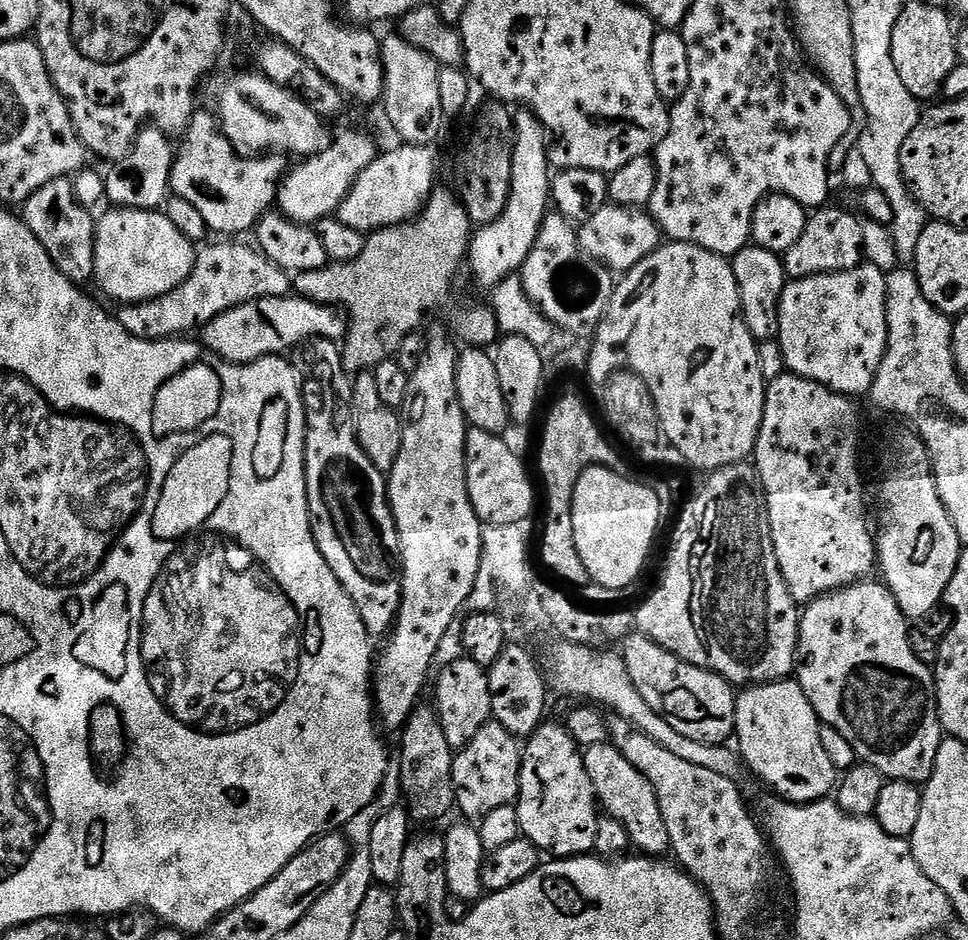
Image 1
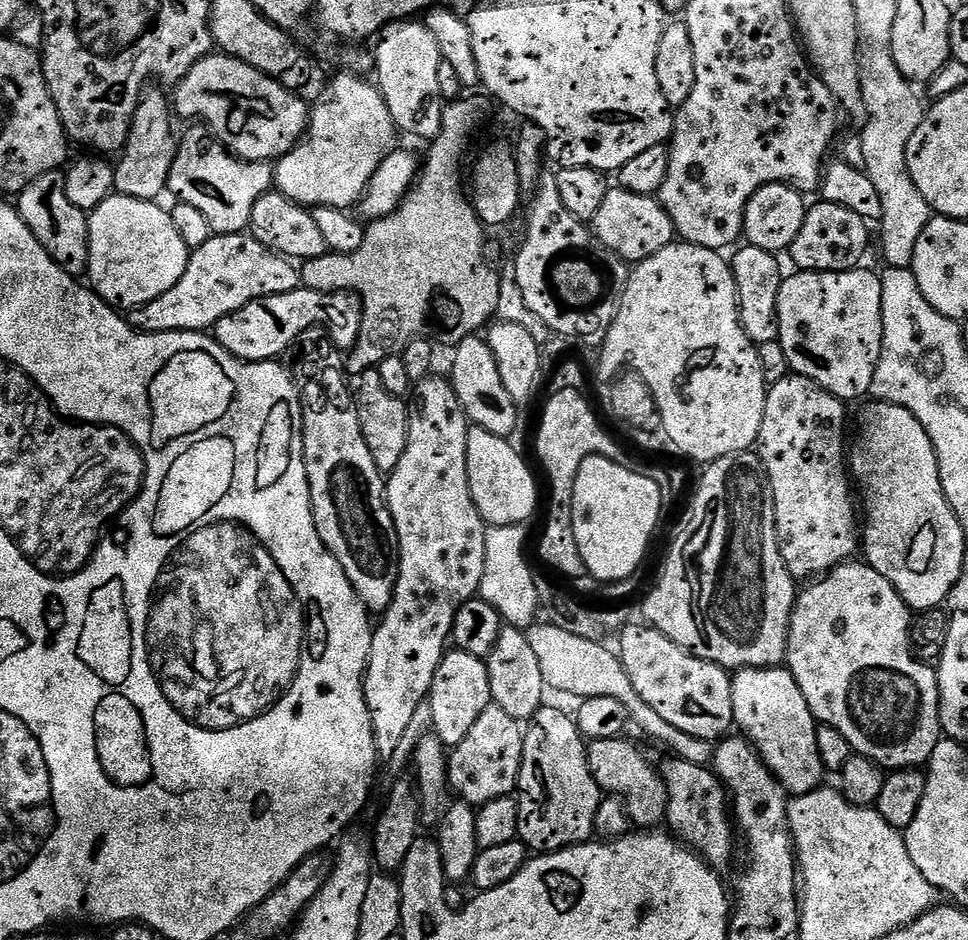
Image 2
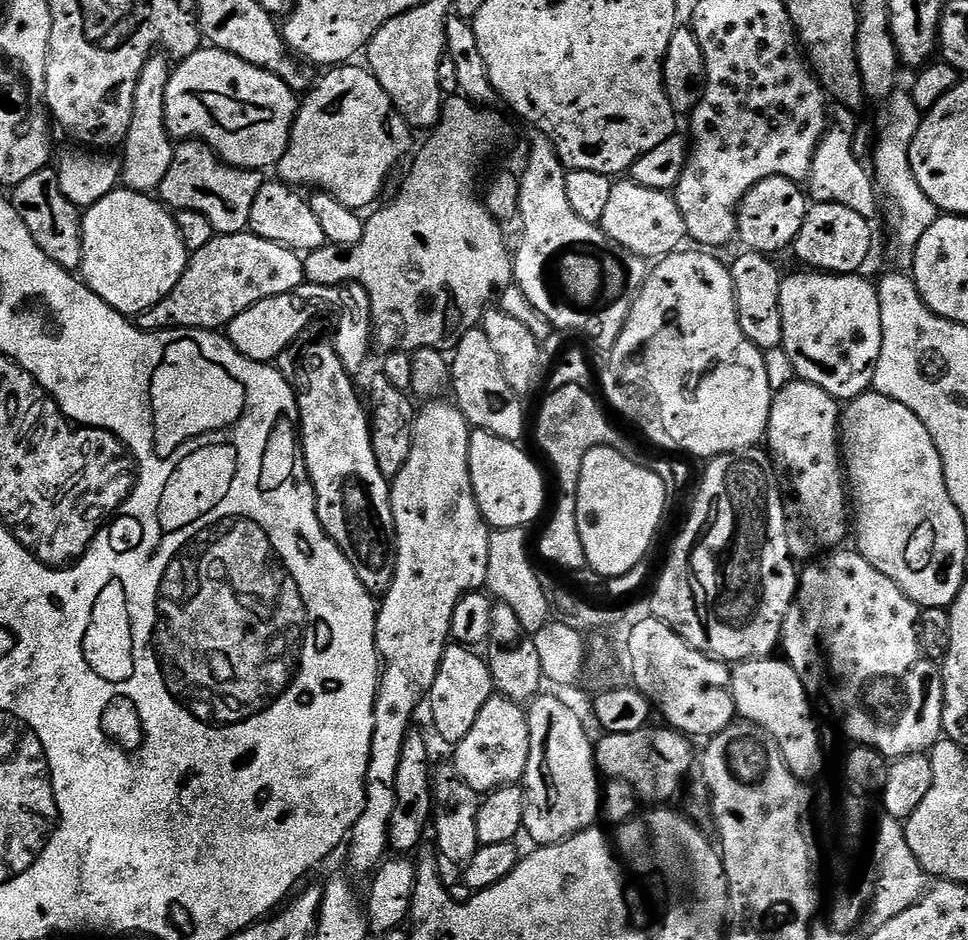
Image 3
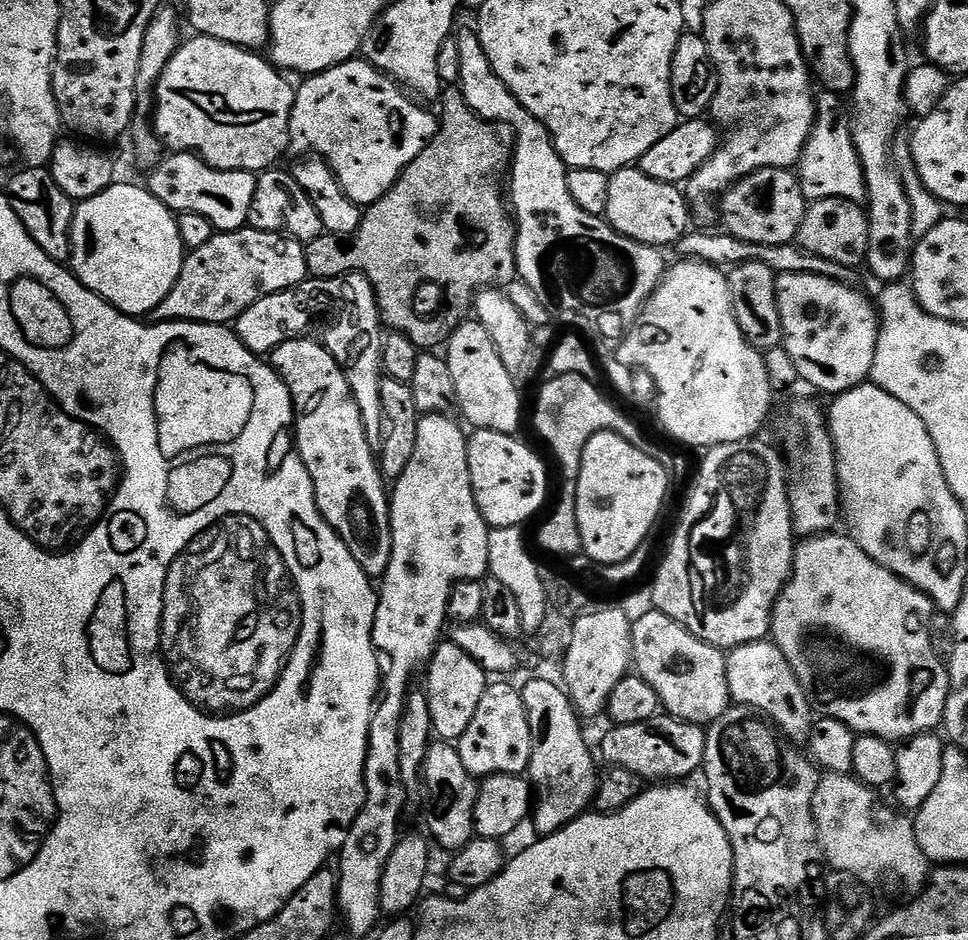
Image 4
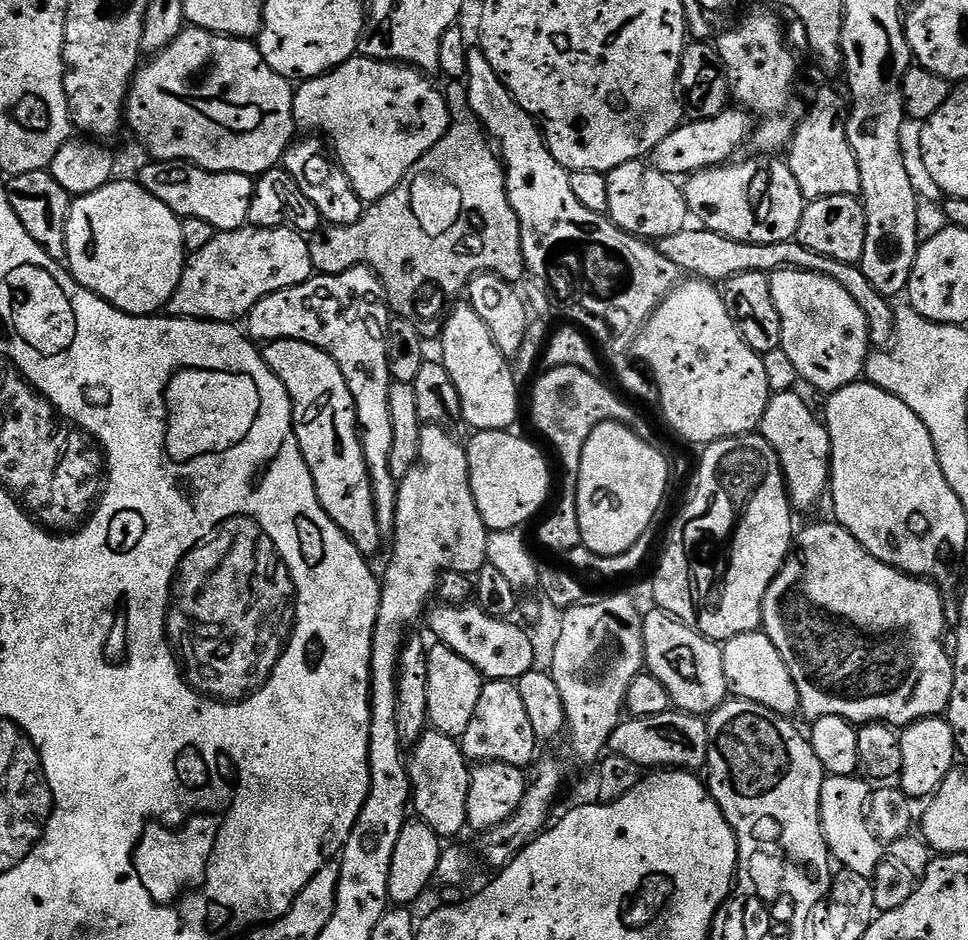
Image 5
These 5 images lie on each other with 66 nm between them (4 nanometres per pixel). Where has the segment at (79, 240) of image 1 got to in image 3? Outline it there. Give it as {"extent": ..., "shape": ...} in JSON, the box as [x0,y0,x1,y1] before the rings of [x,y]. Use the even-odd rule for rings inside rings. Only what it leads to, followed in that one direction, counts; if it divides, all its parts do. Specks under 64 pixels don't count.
{"extent":[10,170,82,269],"shape":[[[45,170],[26,178],[26,182],[11,189],[10,203],[22,218],[22,222],[26,222],[26,230],[30,230],[30,238],[38,242],[46,258],[50,258],[63,268],[79,269],[82,262],[82,226],[80,225],[82,212],[67,200],[59,188],[55,171]]]}

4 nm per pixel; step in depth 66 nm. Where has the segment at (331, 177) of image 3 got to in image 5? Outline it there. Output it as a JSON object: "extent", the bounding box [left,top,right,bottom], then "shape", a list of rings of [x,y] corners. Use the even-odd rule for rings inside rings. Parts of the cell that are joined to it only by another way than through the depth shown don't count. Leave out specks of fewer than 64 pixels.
{"extent":[292,54,450,202],"shape":[[[357,54],[331,72],[303,81],[299,85],[301,88],[293,91],[292,123],[297,129],[309,128],[312,131],[309,133],[327,138],[358,198],[375,202],[390,194],[405,174],[448,132],[450,117],[445,93],[441,89],[439,92],[428,80],[431,79],[425,73],[403,62],[371,60],[369,56]]]}

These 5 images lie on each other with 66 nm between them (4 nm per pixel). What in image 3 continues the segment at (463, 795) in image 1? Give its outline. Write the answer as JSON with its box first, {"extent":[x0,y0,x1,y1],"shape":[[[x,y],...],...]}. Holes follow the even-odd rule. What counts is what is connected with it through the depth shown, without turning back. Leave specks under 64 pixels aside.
{"extent":[450,694,530,794],"shape":[[[493,694],[486,706],[482,706],[474,726],[470,726],[470,734],[455,745],[454,752],[456,757],[450,760],[451,767],[477,792],[487,794],[519,785],[524,779],[530,754],[530,730],[525,709],[510,698]]]}

